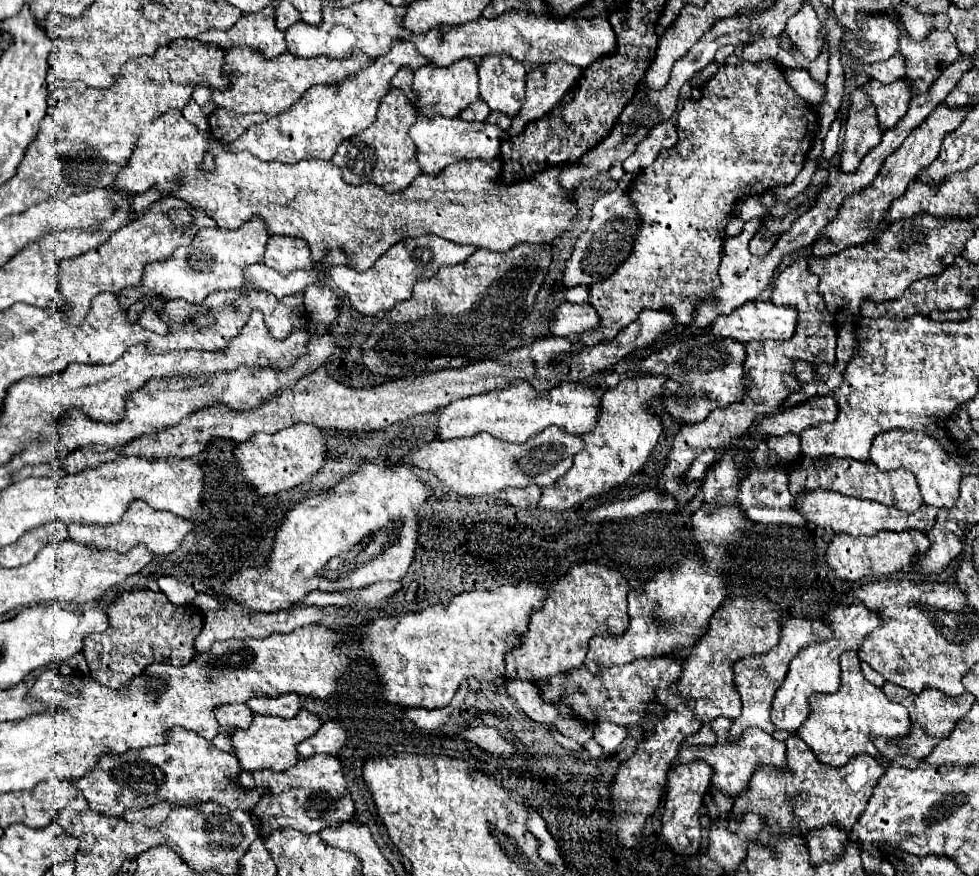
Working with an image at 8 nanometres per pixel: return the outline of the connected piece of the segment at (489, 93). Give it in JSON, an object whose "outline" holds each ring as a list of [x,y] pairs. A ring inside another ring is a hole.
{"outline":[[[486,55],[478,65],[480,97],[492,111],[516,115],[524,101],[526,69],[508,55]]]}

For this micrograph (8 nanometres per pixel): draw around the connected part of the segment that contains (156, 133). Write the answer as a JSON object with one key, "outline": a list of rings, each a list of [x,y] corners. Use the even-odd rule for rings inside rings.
{"outline":[[[180,109],[166,111],[152,125],[142,129],[128,163],[120,169],[120,175],[116,175],[114,187],[128,193],[144,193],[156,187],[160,195],[182,199],[188,205],[206,211],[222,229],[236,229],[236,219],[248,221],[252,215],[258,215],[266,221],[270,235],[304,239],[310,247],[310,259],[314,263],[324,259],[328,249],[344,247],[348,259],[352,259],[352,269],[356,271],[368,271],[368,267],[372,267],[372,263],[384,251],[388,251],[388,247],[408,237],[438,235],[452,243],[472,243],[488,251],[504,253],[518,243],[550,243],[556,235],[568,229],[576,217],[576,207],[570,199],[566,199],[564,189],[558,187],[560,167],[544,169],[538,175],[534,173],[532,177],[516,179],[512,185],[508,185],[500,183],[502,167],[498,163],[492,165],[484,161],[458,161],[448,165],[436,177],[422,173],[408,189],[400,193],[386,193],[382,187],[372,183],[348,185],[332,161],[308,159],[294,165],[276,161],[266,163],[256,159],[250,151],[228,151],[210,137],[210,133],[200,133],[192,123],[188,123]],[[206,153],[210,153],[216,161],[212,171],[202,169]]]}

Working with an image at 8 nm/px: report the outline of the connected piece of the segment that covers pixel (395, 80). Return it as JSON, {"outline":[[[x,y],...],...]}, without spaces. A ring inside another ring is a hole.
{"outline":[[[402,68],[398,73],[392,78],[391,87],[396,87],[404,89],[409,101],[414,104],[416,102],[416,96],[412,91],[412,70]]]}

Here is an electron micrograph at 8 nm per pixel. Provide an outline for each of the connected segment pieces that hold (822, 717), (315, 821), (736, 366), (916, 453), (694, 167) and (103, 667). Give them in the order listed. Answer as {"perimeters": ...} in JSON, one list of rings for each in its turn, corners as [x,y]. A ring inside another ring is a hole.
{"perimeters":[[[[856,651],[842,653],[840,665],[842,665],[842,687],[832,695],[818,695],[816,711],[812,711],[808,723],[804,723],[800,731],[796,731],[796,735],[812,749],[816,759],[832,767],[846,765],[848,759],[856,753],[878,755],[876,747],[870,741],[872,737],[896,739],[908,735],[910,731],[910,719],[906,707],[892,703],[878,687],[874,687],[870,681],[864,679]]],[[[332,755],[302,759],[284,773],[252,771],[252,779],[244,787],[256,787],[256,779],[272,779],[272,787],[268,787],[270,793],[252,811],[252,821],[256,823],[260,837],[288,825],[304,833],[318,833],[324,827],[336,827],[352,817],[352,797],[346,787],[342,765],[340,759]]],[[[708,331],[672,343],[638,363],[644,375],[664,375],[664,411],[680,423],[698,423],[710,411],[726,407],[740,399],[744,393],[744,359],[746,351],[742,343],[728,343],[728,339],[716,339]]],[[[892,429],[892,431],[880,433],[872,441],[870,461],[880,471],[892,471],[892,469],[902,467],[902,469],[914,473],[924,503],[928,503],[932,507],[940,509],[940,507],[952,507],[952,503],[956,503],[956,491],[958,491],[958,485],[960,485],[960,479],[962,479],[958,463],[952,461],[944,453],[940,443],[932,437],[928,437],[926,433],[904,431],[904,429]]],[[[730,59],[702,85],[702,99],[686,99],[678,113],[678,143],[676,147],[662,151],[660,159],[634,177],[628,187],[630,203],[638,209],[640,231],[634,239],[630,257],[608,279],[590,287],[588,303],[594,307],[600,319],[598,329],[588,329],[574,341],[574,351],[592,347],[600,341],[614,339],[626,325],[636,321],[644,309],[668,311],[674,315],[676,325],[688,325],[694,309],[702,299],[720,285],[718,270],[724,229],[730,219],[736,217],[734,207],[748,195],[762,195],[764,191],[790,185],[802,171],[806,153],[816,139],[820,125],[816,109],[804,101],[788,83],[774,61],[746,63],[738,61],[738,67],[730,67]]],[[[154,591],[124,593],[118,599],[118,603],[110,607],[108,631],[92,633],[88,635],[88,639],[84,639],[82,655],[86,657],[92,679],[110,689],[122,689],[132,681],[132,677],[142,675],[144,667],[152,663],[168,663],[168,665],[190,663],[192,657],[196,655],[194,637],[198,633],[174,633],[174,631],[168,631],[168,625],[164,625],[164,623],[180,623],[182,609],[190,609],[192,621],[204,623],[204,615],[198,607],[194,605],[176,607],[160,591],[158,593]]]]}

